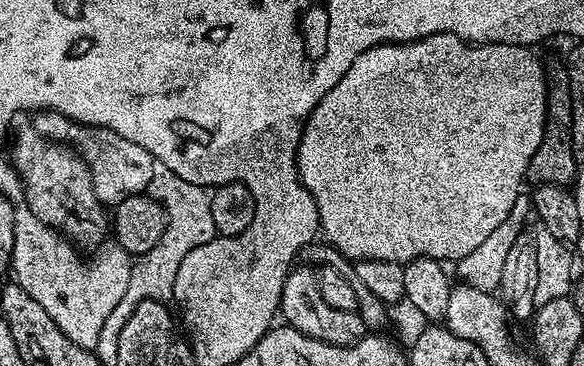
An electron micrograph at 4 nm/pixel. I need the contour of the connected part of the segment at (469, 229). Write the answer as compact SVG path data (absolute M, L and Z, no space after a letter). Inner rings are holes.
M451 33L414 39L411 43L379 43L373 49L365 49L365 53L361 53L361 57L357 57L357 61L353 61L353 65L349 65L349 73L345 73L345 77L341 77L341 81L337 81L337 85L333 85L333 89L329 89L329 93L325 93L325 97L321 97L321 101L303 124L303 136L297 149L299 179L305 185L305 189L309 189L313 201L317 201L322 238L327 238L324 240L336 251L340 251L343 258L348 261L380 259L381 261L397 261L402 264L413 262L417 258L458 261L461 257L473 253L473 249L477 249L477 245L481 245L481 241L485 241L485 237L489 237L489 233L493 233L493 229L497 229L497 225L501 225L501 221L505 221L505 217L509 217L509 209L513 209L513 201L517 201L517 197L524 190L523 183L525 184L527 179L529 161L533 157L533 153L537 153L537 145L541 145L543 130L547 127L547 89L549 86L547 73L544 64L542 62L539 64L539 59L533 52L534 50L526 47L518 47L508 43L469 43L466 39L458 39L456 35Z

